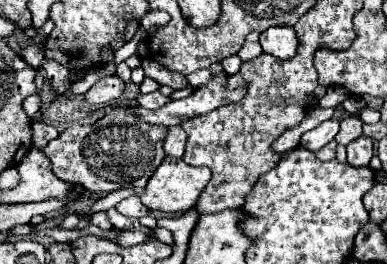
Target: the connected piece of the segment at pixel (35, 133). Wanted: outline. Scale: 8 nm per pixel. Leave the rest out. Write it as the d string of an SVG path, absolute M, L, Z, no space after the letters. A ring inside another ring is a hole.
M32 122L32 146L34 148L44 148L50 140L58 136L58 130L52 124L46 122Z

